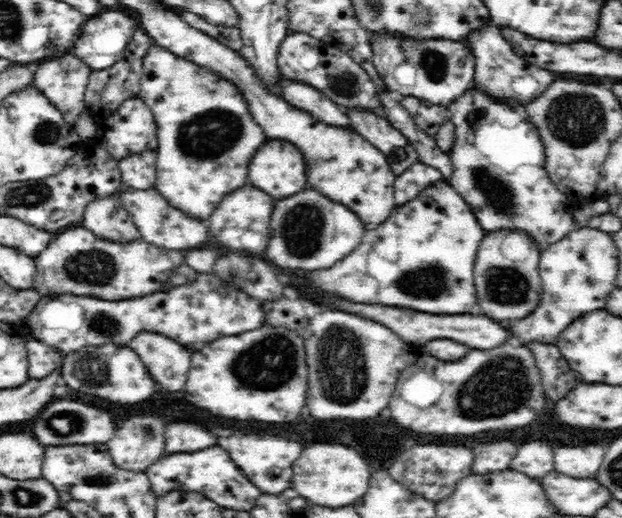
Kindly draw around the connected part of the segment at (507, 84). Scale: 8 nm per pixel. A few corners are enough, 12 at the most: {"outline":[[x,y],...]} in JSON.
{"outline":[[498,27],[465,39],[474,86],[525,106],[559,76],[518,55]]}

